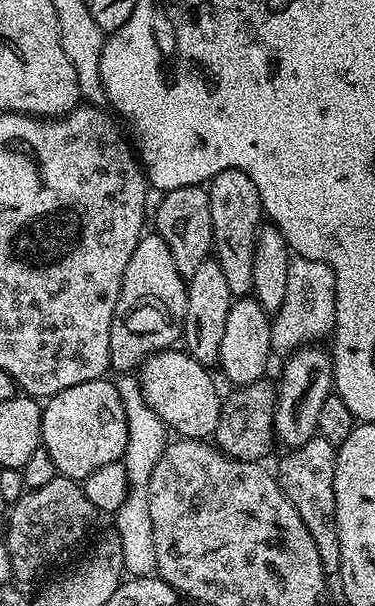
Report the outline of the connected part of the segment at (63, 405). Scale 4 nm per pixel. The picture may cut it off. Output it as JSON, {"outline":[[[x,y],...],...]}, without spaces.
{"outline":[[[107,377],[74,384],[43,403],[40,411],[42,436],[40,441],[54,460],[57,475],[82,480],[90,472],[98,472],[102,464],[119,462],[128,443],[128,425],[124,401],[116,382]]]}

